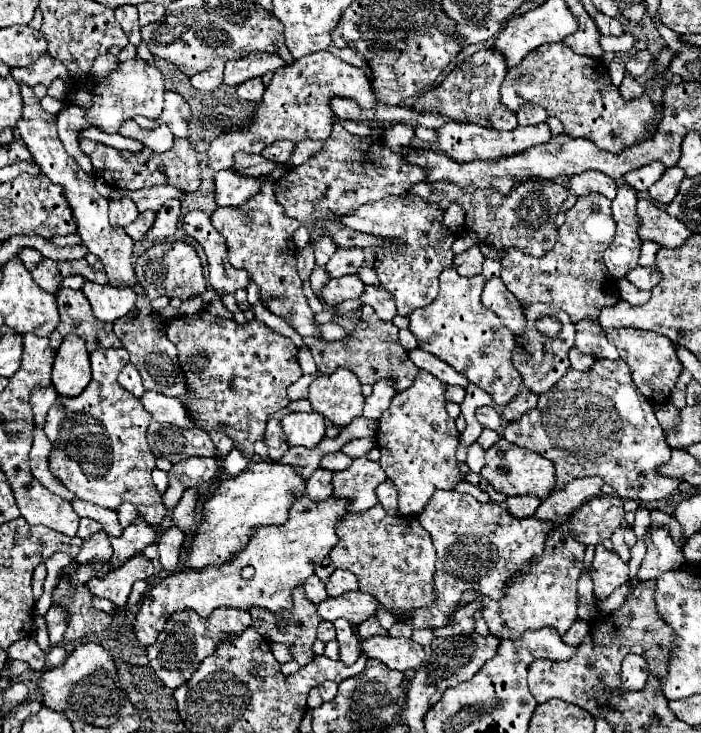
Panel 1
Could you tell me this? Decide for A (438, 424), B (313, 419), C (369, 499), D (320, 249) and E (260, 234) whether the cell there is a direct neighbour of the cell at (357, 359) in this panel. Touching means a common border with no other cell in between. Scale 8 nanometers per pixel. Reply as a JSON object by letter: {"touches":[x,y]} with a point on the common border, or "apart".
{"A":{"touches":[411,382]},"B":"apart","C":"apart","D":"apart","E":{"touches":[313,336]}}

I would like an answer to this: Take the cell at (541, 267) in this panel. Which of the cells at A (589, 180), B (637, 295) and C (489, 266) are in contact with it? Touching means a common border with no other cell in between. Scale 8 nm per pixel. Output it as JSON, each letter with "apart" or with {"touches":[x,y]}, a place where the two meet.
{"A":{"touches":[598,193]},"B":{"touches":[617,291]},"C":{"touches":[501,269]}}

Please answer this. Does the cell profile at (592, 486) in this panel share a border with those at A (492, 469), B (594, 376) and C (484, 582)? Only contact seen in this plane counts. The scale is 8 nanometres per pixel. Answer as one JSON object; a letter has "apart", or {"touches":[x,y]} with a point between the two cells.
{"A":{"touches":[548,495]},"B":{"touches":[582,477]},"C":{"touches":[544,519]}}

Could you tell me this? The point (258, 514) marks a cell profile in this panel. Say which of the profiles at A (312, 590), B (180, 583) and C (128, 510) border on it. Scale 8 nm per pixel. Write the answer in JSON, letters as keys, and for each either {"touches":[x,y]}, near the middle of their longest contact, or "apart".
{"A":"apart","B":{"touches":[250,539]},"C":"apart"}

